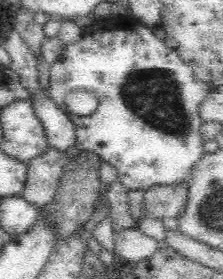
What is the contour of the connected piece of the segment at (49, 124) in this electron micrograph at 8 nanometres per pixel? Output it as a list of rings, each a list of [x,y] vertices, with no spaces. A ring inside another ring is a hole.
[[[44,88],[34,92],[29,100],[43,125],[50,148],[65,152],[68,147],[75,145],[76,126],[68,119],[68,113],[56,107],[49,95],[44,96]]]

